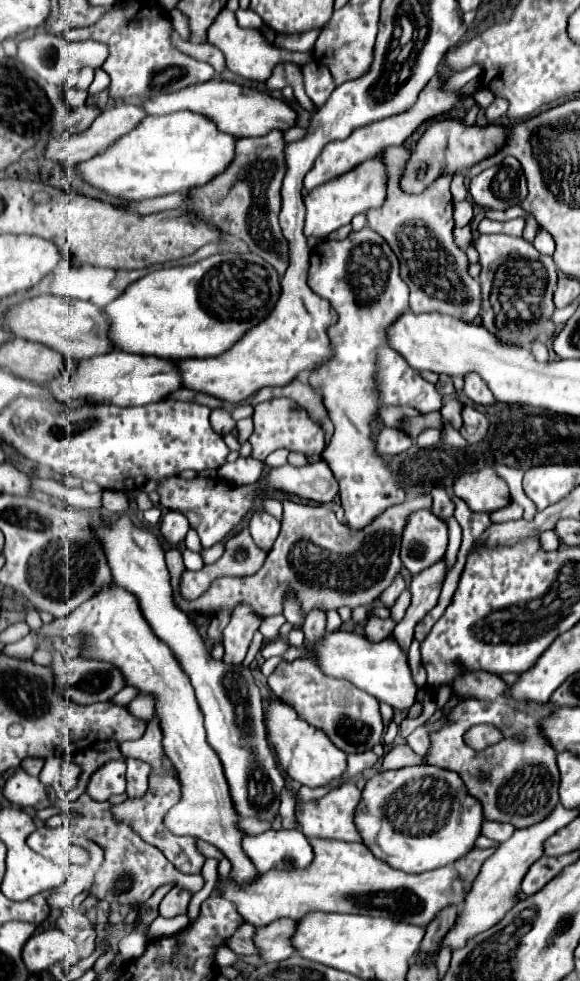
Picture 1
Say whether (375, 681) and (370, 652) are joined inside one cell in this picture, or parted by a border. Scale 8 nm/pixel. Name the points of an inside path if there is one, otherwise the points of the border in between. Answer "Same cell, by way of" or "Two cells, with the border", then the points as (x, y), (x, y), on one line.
Same cell, by way of (380, 665)

